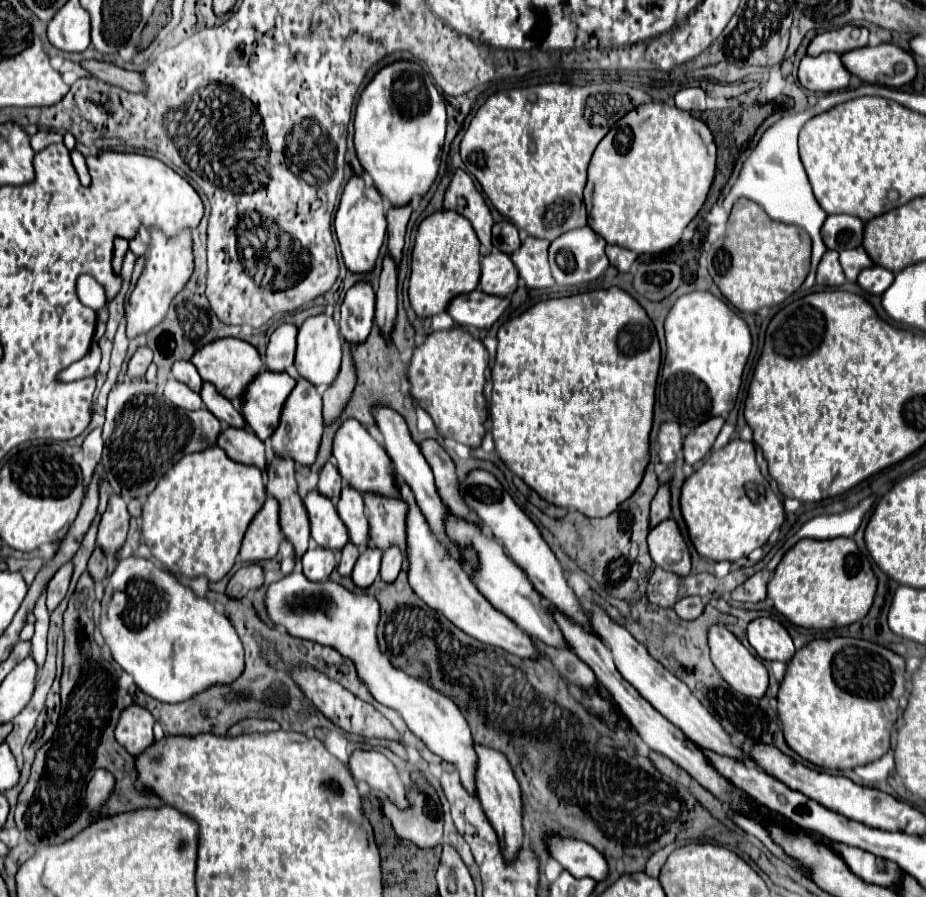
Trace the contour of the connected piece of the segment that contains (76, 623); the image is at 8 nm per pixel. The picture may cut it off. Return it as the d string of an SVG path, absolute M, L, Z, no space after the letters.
M100 547L94 549L88 571L78 579L76 591L68 601L64 613L64 673L60 681L62 713L54 737L36 753L32 763L32 775L24 785L18 805L16 805L16 827L32 829L40 839L48 843L64 843L86 829L92 819L88 817L84 805L86 783L92 779L94 771L104 767L114 773L116 789L110 801L102 807L102 815L116 815L124 811L134 811L142 807L160 807L162 799L140 785L138 789L138 769L136 759L126 753L126 749L114 739L114 727L120 713L132 705L132 697L126 689L120 689L118 675L102 663L100 647L94 641L94 581L106 577L106 553Z

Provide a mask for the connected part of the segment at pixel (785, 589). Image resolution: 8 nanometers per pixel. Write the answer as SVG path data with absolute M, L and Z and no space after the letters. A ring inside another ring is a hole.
M836 537L832 541L798 541L786 551L768 583L768 597L794 625L806 629L832 629L852 625L866 617L876 593L876 577L870 561L858 551L854 539Z

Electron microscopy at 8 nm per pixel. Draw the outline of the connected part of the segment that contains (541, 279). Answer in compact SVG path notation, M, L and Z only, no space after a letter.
M526 237L522 247L512 253L512 261L530 289L548 289L554 285L548 267L548 241Z

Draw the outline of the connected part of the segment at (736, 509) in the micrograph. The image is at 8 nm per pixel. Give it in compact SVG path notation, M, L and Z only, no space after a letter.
M732 439L720 451L712 451L694 475L684 481L680 511L694 549L712 561L738 561L748 557L784 521L782 499L762 477L754 445L742 439Z

